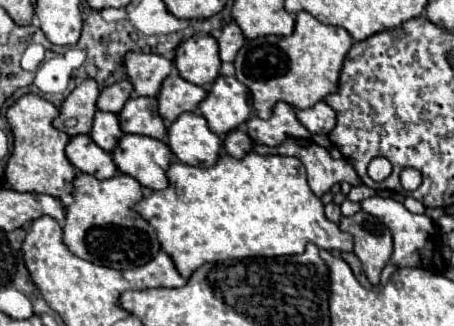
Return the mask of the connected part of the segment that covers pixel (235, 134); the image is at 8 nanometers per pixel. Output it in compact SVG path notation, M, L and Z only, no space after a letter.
M236 128L236 130L228 132L226 138L222 140L224 150L226 150L230 156L234 156L234 158L244 158L244 156L252 150L252 144L254 144L254 142L250 140L250 136L246 134L246 130L242 130L242 128Z

